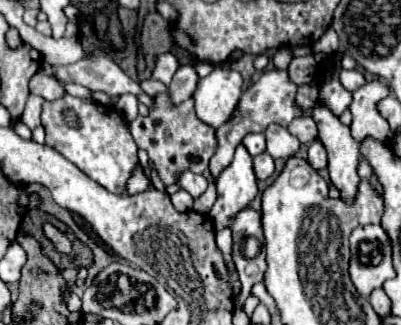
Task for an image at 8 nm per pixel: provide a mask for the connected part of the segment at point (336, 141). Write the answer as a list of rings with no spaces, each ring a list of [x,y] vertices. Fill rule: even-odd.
[[[316,104],[312,108],[312,118],[318,124],[318,138],[328,152],[330,182],[340,190],[344,202],[354,202],[360,184],[360,144],[352,138],[350,128],[346,128],[326,106]]]

